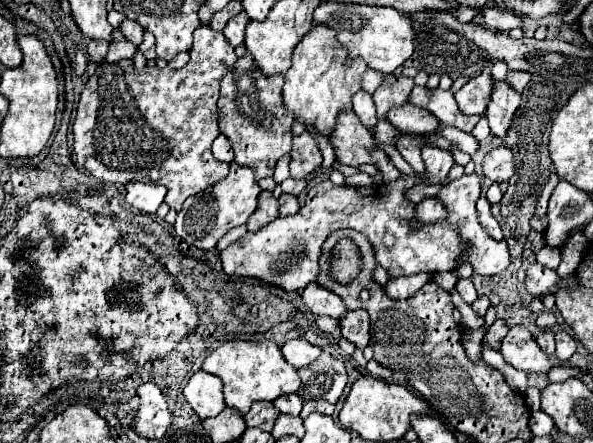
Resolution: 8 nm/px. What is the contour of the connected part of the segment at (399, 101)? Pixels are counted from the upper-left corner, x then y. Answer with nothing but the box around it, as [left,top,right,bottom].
[373,76,415,120]

